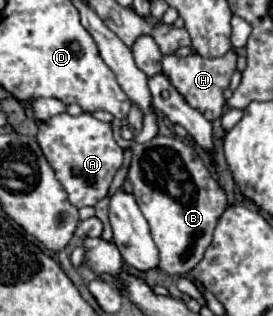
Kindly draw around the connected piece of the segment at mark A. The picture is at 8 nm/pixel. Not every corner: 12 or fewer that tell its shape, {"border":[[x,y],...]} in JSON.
{"border":[[42,121],[36,137],[72,205],[96,205],[124,161],[110,123]]}

